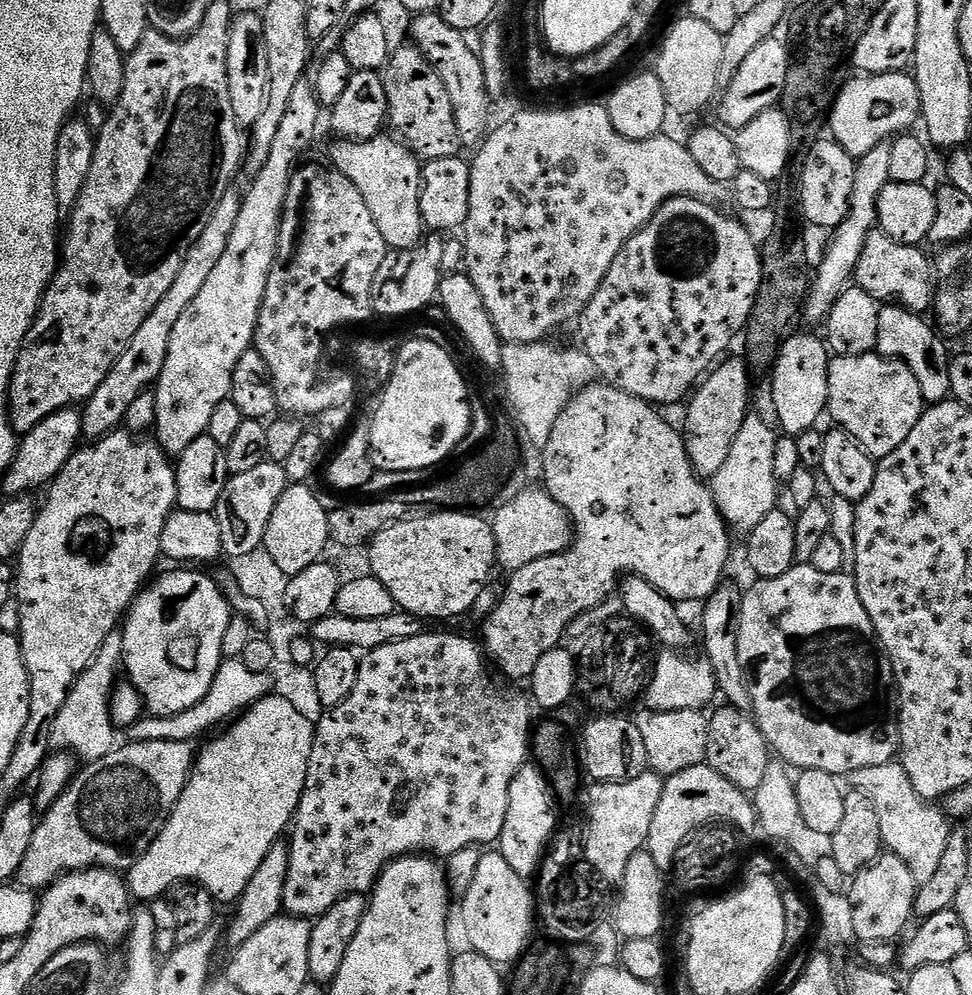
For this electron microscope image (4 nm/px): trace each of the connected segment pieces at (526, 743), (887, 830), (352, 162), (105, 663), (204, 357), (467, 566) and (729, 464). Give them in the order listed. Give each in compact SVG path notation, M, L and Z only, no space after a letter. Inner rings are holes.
M429 632L405 640L391 641L360 656L360 673L350 698L326 714L314 724L310 762L306 770L306 786L302 790L300 805L290 828L290 870L284 891L284 912L301 918L319 918L344 896L368 894L376 886L376 880L384 873L386 865L401 856L427 854L433 858L447 858L466 850L466 846L492 846L506 826L506 806L510 806L510 784L530 760L530 737L534 731L534 704L523 687L509 682L490 667L486 653L479 643L468 636L455 636L452 632Z
M899 762L866 766L852 773L850 783L855 791L866 794L866 798L874 802L878 822L882 825L885 849L906 862L917 885L926 883L938 871L942 854L946 851L946 842L950 835L948 817L935 803L924 800L918 790L914 790L910 774L906 774L903 764Z
M381 134L369 140L342 140L333 139L332 149L329 150L327 159L331 167L337 168L362 194L362 198L369 208L374 222L382 238L388 243L389 249L399 250L402 248L415 248L425 239L426 229L422 210L420 209L420 174L422 171L421 161L412 153L407 144L401 142L395 135Z
M117 630L108 635L106 642L102 642L94 662L90 662L87 670L76 679L76 684L66 698L66 706L58 710L58 718L54 718L54 730L50 730L53 749L73 753L84 762L101 760L112 752L117 743L118 729L112 722L111 702L113 689L118 684L116 675L122 672L123 658L124 634Z
M308 78L300 80L290 94L286 115L278 126L274 146L270 146L270 158L266 158L266 166L262 166L262 170L251 181L252 189L246 194L243 193L242 210L238 214L234 234L230 234L226 254L222 254L218 266L214 266L209 280L206 281L206 286L202 286L198 298L194 298L194 302L186 306L182 318L178 318L178 323L174 326L174 334L170 336L170 354L166 354L166 366L162 366L162 374L154 385L158 406L154 432L160 447L173 458L179 458L186 446L194 442L194 438L207 433L214 410L218 410L220 403L232 395L232 379L238 360L253 347L260 307L264 302L268 279L280 251L280 219L284 216L288 187L292 181L292 173L305 159L303 156L311 150L312 143L316 140L316 131L320 128L320 112L322 113L322 105L315 83Z
M436 510L431 514L416 514L413 515L411 520L400 520L397 524L391 524L386 530L378 533L368 552L368 564L370 567L371 575L378 578L378 582L382 582L382 586L386 586L386 590L390 590L390 598L394 598L397 609L401 612L409 612L416 615L424 622L429 620L452 620L455 616L471 613L474 602L478 602L478 594L482 594L482 590L489 587L492 576L492 568L497 567L496 563L496 536L492 532L492 525L487 519L483 520L480 514L473 514L468 510Z
M750 414L742 422L742 430L734 438L734 446L730 446L730 455L726 463L718 470L718 474L710 477L712 497L722 514L725 524L733 533L747 534L778 507L776 488L778 482L774 478L774 446L778 432L771 423L767 424L762 417Z

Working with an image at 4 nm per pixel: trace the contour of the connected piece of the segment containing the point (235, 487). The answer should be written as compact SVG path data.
M269 462L229 479L214 513L218 518L218 527L222 529L225 557L250 554L250 550L261 548L266 526L270 526L270 514L274 514L274 506L278 506L278 498L282 498L289 483L284 465L280 462Z

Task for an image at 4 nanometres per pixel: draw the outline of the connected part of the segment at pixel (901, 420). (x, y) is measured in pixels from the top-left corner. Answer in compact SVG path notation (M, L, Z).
M868 352L864 356L832 356L829 359L827 415L832 415L832 420L836 423L833 425L839 431L848 433L874 458L898 450L898 446L906 442L910 430L918 426L918 418L924 413L925 407L918 381L901 360L892 360L876 352Z

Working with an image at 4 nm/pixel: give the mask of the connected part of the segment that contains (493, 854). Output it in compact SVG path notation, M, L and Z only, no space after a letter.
M488 850L483 853L478 862L478 870L474 870L474 882L470 890L462 898L464 904L464 932L468 935L471 951L482 954L497 966L515 965L529 947L528 935L532 932L532 916L534 920L534 892L528 889L529 881L523 876L514 874L510 862L502 858L499 851Z

